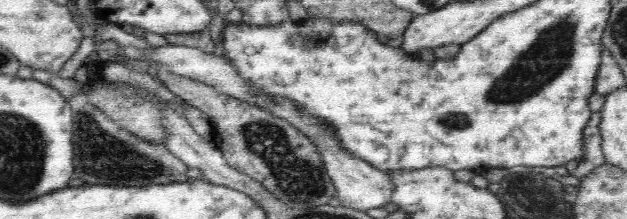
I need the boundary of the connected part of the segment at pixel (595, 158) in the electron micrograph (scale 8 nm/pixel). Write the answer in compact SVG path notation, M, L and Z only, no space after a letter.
M593 112L587 127L583 129L583 159L579 163L573 173L569 175L578 179L587 178L593 169L599 165L605 165L605 156L602 150L601 132L599 131L599 121L601 121L602 113Z

